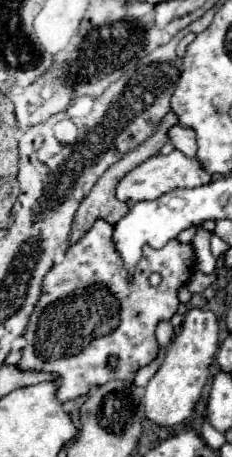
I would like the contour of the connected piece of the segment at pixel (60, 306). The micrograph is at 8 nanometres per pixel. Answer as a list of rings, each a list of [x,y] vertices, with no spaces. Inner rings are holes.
[[[98,220],[90,232],[82,236],[80,242],[68,248],[64,260],[50,268],[46,274],[46,282],[42,286],[42,296],[38,306],[34,308],[30,322],[26,326],[26,346],[22,350],[22,358],[18,362],[18,370],[34,370],[34,372],[52,372],[56,374],[56,398],[60,402],[74,400],[78,396],[88,394],[92,388],[98,388],[110,380],[132,380],[136,370],[150,364],[158,356],[158,342],[154,336],[156,324],[160,320],[170,320],[178,310],[178,288],[186,284],[190,274],[194,272],[194,252],[190,244],[178,244],[176,240],[168,242],[164,248],[154,250],[150,246],[144,248],[142,262],[138,262],[132,282],[124,270],[122,258],[118,256],[112,242],[114,226]],[[158,272],[162,282],[154,288],[148,284],[148,276]],[[114,354],[120,358],[116,370],[106,366],[106,358]]]

